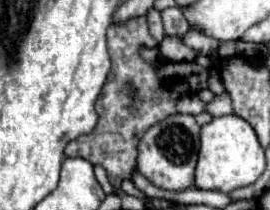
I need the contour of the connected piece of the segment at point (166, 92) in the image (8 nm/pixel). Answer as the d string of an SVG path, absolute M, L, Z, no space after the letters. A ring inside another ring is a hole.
M135 17L125 25L111 25L107 29L107 49L111 55L111 71L101 89L101 95L95 103L99 113L99 123L89 135L81 135L71 141L65 149L67 157L83 157L93 165L101 165L107 171L111 185L119 187L123 179L129 179L135 169L135 147L143 133L165 119L167 115L177 113L175 101L181 95L195 93L207 87L209 69L197 63L163 63L149 65L139 55L139 45L157 47L157 41L147 29L145 17Z

